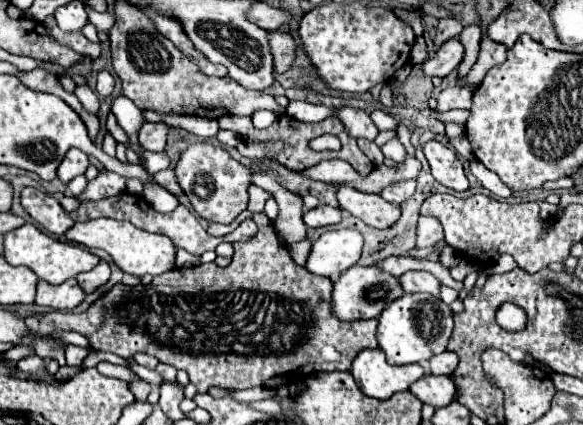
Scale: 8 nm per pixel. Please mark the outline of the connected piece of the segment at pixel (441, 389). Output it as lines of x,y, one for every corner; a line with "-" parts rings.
425,375
423,379
415,381
409,389
419,401
433,405
435,409
447,407
455,399
455,385
447,375

